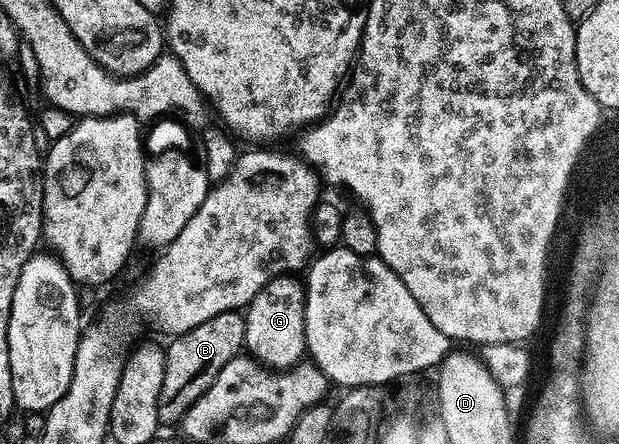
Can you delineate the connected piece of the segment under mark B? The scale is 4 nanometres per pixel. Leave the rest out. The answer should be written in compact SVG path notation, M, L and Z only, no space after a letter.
M231 310L214 316L190 332L175 335L164 350L162 392L158 396L158 416L161 423L179 423L189 408L218 380L218 372L244 350L244 314Z

